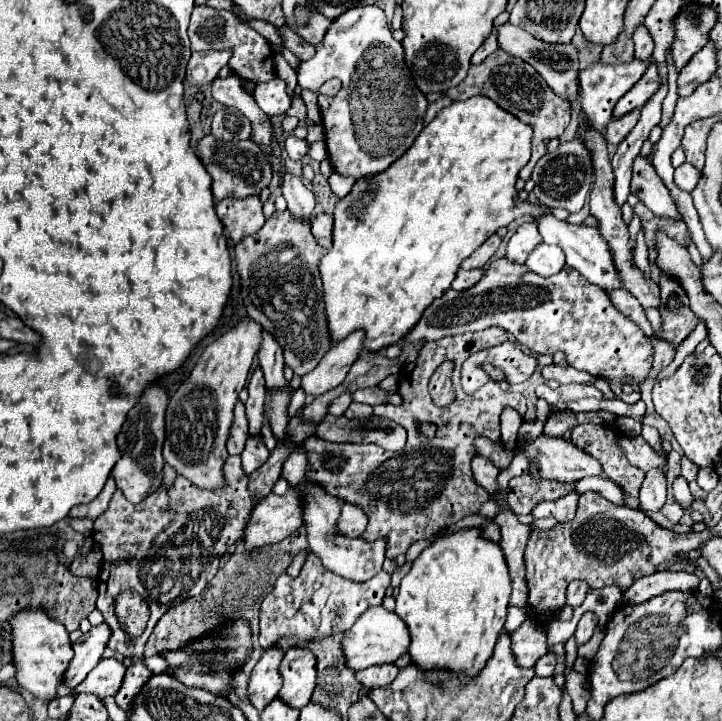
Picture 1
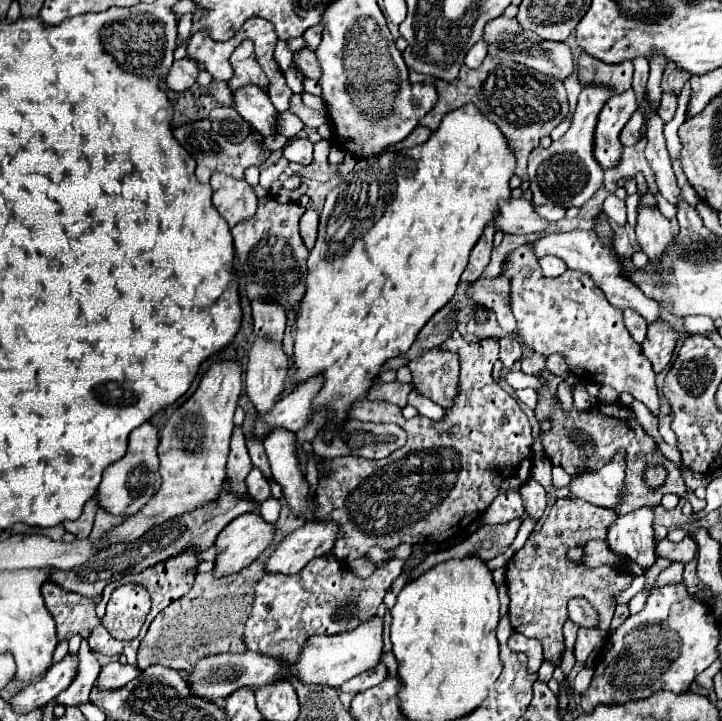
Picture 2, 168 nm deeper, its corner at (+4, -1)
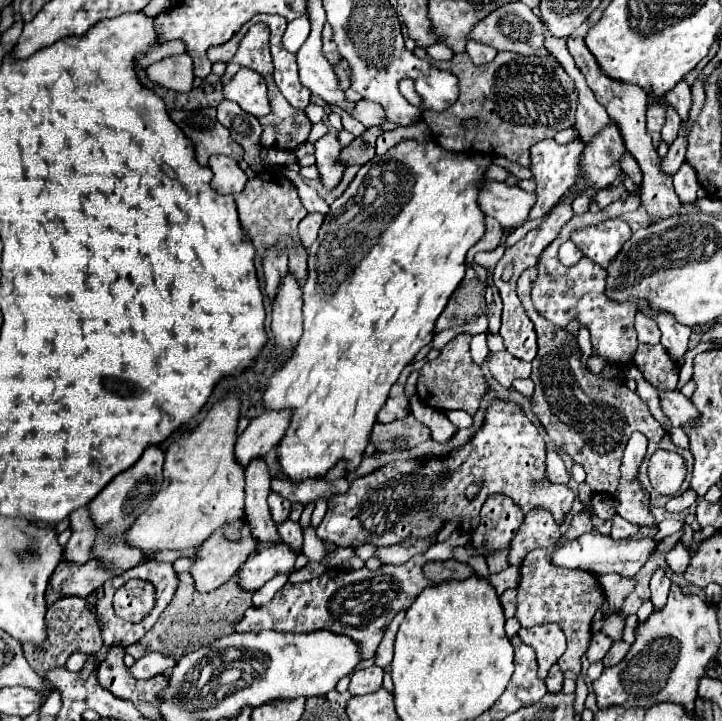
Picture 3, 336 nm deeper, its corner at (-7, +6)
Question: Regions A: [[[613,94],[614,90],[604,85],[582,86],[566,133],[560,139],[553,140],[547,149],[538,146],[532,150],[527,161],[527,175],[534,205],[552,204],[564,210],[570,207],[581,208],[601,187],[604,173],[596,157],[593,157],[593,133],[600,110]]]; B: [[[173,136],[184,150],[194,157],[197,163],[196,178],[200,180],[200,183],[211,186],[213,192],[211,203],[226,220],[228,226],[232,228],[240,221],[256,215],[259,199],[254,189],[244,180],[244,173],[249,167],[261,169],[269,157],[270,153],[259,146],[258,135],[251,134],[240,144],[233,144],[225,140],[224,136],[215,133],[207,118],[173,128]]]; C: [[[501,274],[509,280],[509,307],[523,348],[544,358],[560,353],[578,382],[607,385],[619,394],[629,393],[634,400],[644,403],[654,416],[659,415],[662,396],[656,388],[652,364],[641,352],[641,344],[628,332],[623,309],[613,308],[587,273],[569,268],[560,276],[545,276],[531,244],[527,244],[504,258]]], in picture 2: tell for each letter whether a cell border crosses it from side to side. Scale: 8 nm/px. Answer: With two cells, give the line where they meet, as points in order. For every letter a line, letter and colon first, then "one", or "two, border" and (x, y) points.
A: one
B: two, border (243, 180), (234, 178), (224, 172), (215, 172), (210, 177), (209, 184)
C: one

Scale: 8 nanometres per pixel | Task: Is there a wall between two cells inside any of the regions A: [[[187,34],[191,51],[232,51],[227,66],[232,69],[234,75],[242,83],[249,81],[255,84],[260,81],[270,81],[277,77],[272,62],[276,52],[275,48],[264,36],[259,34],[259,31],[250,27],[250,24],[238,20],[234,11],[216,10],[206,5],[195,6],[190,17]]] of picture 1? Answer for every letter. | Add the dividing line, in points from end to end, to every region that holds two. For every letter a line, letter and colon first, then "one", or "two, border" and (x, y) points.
A: one

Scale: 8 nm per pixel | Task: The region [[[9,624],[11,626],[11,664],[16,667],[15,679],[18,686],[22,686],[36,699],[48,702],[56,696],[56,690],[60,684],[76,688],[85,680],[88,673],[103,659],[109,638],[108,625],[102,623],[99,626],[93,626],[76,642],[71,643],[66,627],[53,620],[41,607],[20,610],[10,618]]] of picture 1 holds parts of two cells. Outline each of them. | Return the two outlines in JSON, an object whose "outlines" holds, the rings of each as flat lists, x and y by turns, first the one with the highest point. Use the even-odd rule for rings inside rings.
{"outlines":[[[24,608,10,618,11,626,11,664,16,667,15,679,22,686,44,701,51,701,56,690,63,683,65,668,73,658,69,632,62,623,48,616,44,608]],[[102,623,99,626,93,626,72,643,73,658,65,668,63,684,76,688,85,680,88,673,103,659,108,638,108,625]]]}

